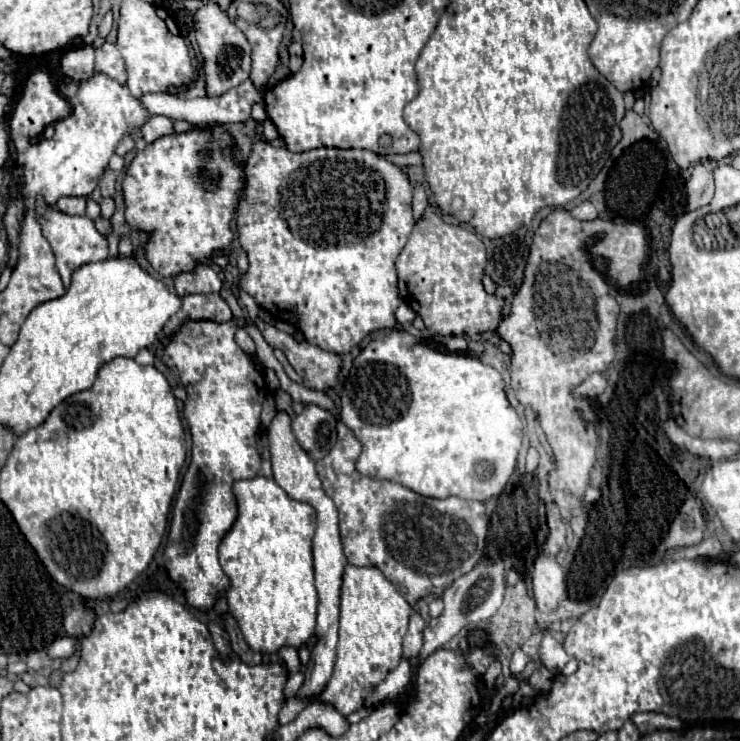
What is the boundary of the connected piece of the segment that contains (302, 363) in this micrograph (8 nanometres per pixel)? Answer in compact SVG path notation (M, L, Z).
M256 318L254 324L262 332L264 340L272 348L284 350L288 362L294 366L294 370L302 376L302 384L310 390L330 390L336 384L336 376L340 370L340 358L334 352L326 352L318 346L312 346L308 342L294 342L294 338L286 332L276 330L274 326L266 324L262 318Z

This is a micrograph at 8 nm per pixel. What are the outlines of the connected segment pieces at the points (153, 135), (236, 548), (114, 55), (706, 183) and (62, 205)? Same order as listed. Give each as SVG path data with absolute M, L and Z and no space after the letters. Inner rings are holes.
M150 116L144 122L144 126L140 128L140 132L142 132L142 138L146 142L154 142L160 136L172 134L174 128L172 128L172 120L170 118L166 118L166 116Z
M256 476L234 484L238 518L220 544L220 566L230 578L226 594L246 644L256 652L276 654L282 646L304 646L316 628L318 594L314 586L312 536L314 508L292 500L272 478Z
M104 42L102 46L96 48L96 72L102 72L102 74L114 78L116 82L126 84L124 60L122 60L122 56L114 44Z
M694 164L690 178L686 180L686 198L688 198L688 210L696 210L700 206L710 204L714 196L714 178L712 172L702 164Z
M60 198L58 204L56 204L58 210L62 210L64 214L70 214L70 216L82 216L84 210L86 210L86 198Z

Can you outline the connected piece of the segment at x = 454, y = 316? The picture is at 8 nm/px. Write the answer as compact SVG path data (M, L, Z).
M428 206L396 260L398 290L402 300L424 320L432 336L474 336L478 332L494 332L502 318L504 300L484 292L484 266L486 248L482 240L472 230L442 222L436 210Z

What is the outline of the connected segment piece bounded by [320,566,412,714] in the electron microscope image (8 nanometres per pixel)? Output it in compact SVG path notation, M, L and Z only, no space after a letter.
M348 566L344 572L340 602L338 658L334 664L334 674L320 694L320 702L334 706L340 714L352 714L362 708L366 690L370 690L370 686L378 686L378 682L382 682L382 678L386 678L386 674L398 666L410 614L412 606L378 568Z

